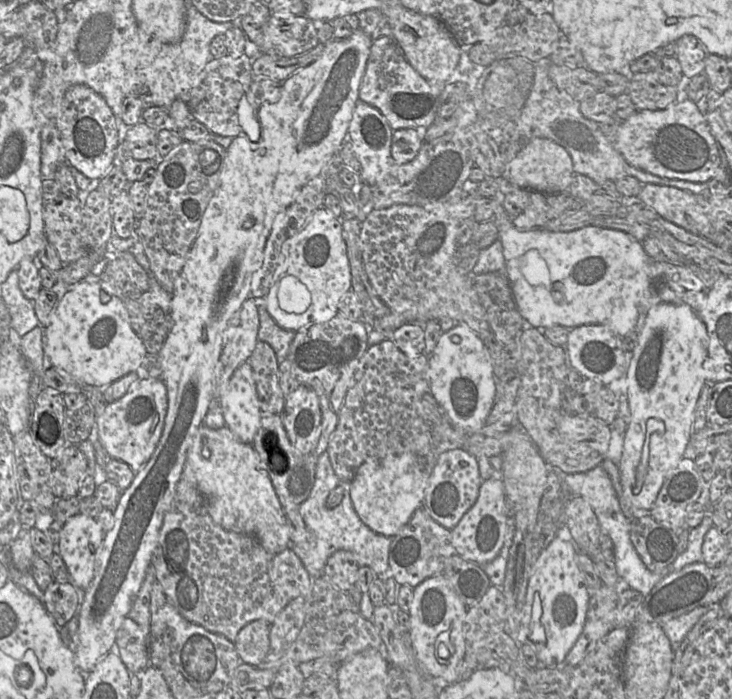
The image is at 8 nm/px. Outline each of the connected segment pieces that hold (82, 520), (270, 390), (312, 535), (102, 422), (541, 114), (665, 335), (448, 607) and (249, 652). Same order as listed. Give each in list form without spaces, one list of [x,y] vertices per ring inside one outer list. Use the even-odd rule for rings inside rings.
[[[78,513],[68,519],[60,533],[59,543],[56,551],[64,561],[70,575],[70,581],[82,590],[90,586],[95,572],[95,560],[99,548],[102,545],[105,532],[102,530],[96,519],[88,515]]]
[[[258,340],[248,361],[263,414],[282,414],[286,397],[279,384],[280,363],[273,348],[267,342]]]
[[[327,451],[323,452],[317,461],[315,481],[309,497],[299,505],[299,512],[306,527],[306,540],[292,543],[290,548],[299,557],[311,578],[323,575],[328,558],[337,550],[350,551],[359,567],[368,566],[375,575],[389,573],[389,550],[392,538],[379,535],[365,525],[357,515],[349,491],[350,483],[341,483],[337,477]],[[342,484],[344,489],[341,503],[333,509],[326,507],[330,492]]]
[[[137,378],[120,399],[107,403],[102,414],[96,417],[98,438],[112,458],[127,463],[137,472],[148,462],[159,442],[167,409],[165,383],[159,379]]]
[[[550,59],[540,60],[536,63],[533,86],[519,116],[516,118],[521,135],[528,140],[546,138],[559,144],[571,156],[573,172],[586,175],[596,184],[602,184],[608,180],[616,181],[630,175],[642,184],[653,183],[672,186],[698,195],[708,193],[708,182],[669,179],[646,173],[628,165],[622,155],[614,148],[612,142],[601,132],[598,123],[583,116],[579,108],[580,102],[574,100],[554,84],[548,73],[550,64]]]
[[[659,303],[645,317],[638,342],[627,370],[630,422],[624,435],[619,463],[623,495],[634,510],[650,511],[667,474],[684,456],[693,434],[695,408],[705,383],[704,364],[708,358],[709,336],[706,325],[687,304]]]
[[[443,574],[432,576],[413,589],[409,610],[409,638],[416,660],[424,673],[433,678],[442,678],[448,683],[458,680],[459,666],[467,655],[462,629],[467,608]]]
[[[254,620],[245,625],[235,639],[235,648],[241,661],[256,665],[271,652],[269,640],[270,624],[265,620]]]

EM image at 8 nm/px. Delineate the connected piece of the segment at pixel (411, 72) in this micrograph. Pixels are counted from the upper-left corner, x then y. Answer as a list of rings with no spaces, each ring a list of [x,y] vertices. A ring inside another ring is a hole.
[[[393,36],[374,40],[359,90],[359,100],[377,108],[387,119],[392,130],[429,128],[437,119],[438,100],[442,84],[434,84],[422,77],[408,62],[403,50]]]

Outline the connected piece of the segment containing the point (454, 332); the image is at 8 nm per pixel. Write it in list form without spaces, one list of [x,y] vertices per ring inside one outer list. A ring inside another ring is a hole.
[[[458,323],[442,333],[434,351],[428,356],[428,379],[430,393],[455,426],[467,433],[474,433],[486,425],[487,417],[496,401],[495,377],[484,342],[467,324]]]

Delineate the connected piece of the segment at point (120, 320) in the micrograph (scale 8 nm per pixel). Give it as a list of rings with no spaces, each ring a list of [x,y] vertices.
[[[80,281],[68,288],[49,315],[43,330],[43,350],[54,368],[64,370],[82,383],[83,393],[103,392],[122,376],[136,371],[147,355],[140,337],[127,322],[127,311],[123,300],[102,290],[100,282]]]

